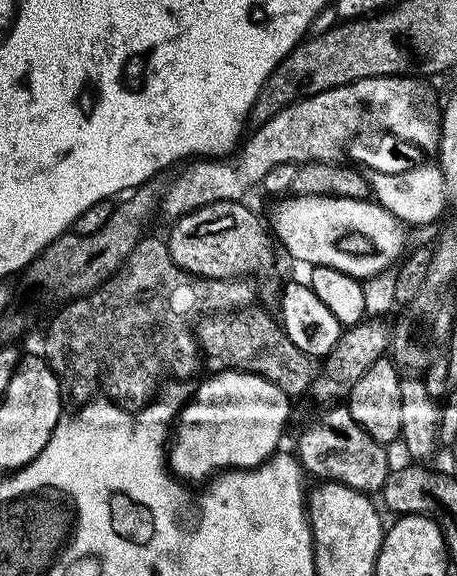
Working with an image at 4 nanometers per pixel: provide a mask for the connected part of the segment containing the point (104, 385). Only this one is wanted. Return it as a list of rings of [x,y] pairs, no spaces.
[[[145,236],[118,273],[101,282],[91,294],[71,299],[55,311],[56,319],[44,334],[42,356],[58,376],[61,391],[76,404],[89,401],[104,389],[103,393],[121,407],[143,408],[157,397],[160,381],[171,370],[176,378],[188,378],[195,372],[198,343],[194,323],[197,319],[217,312],[237,312],[255,303],[252,301],[256,290],[248,282],[251,281],[243,277],[200,278],[197,274],[187,274],[170,256],[163,237]]]

